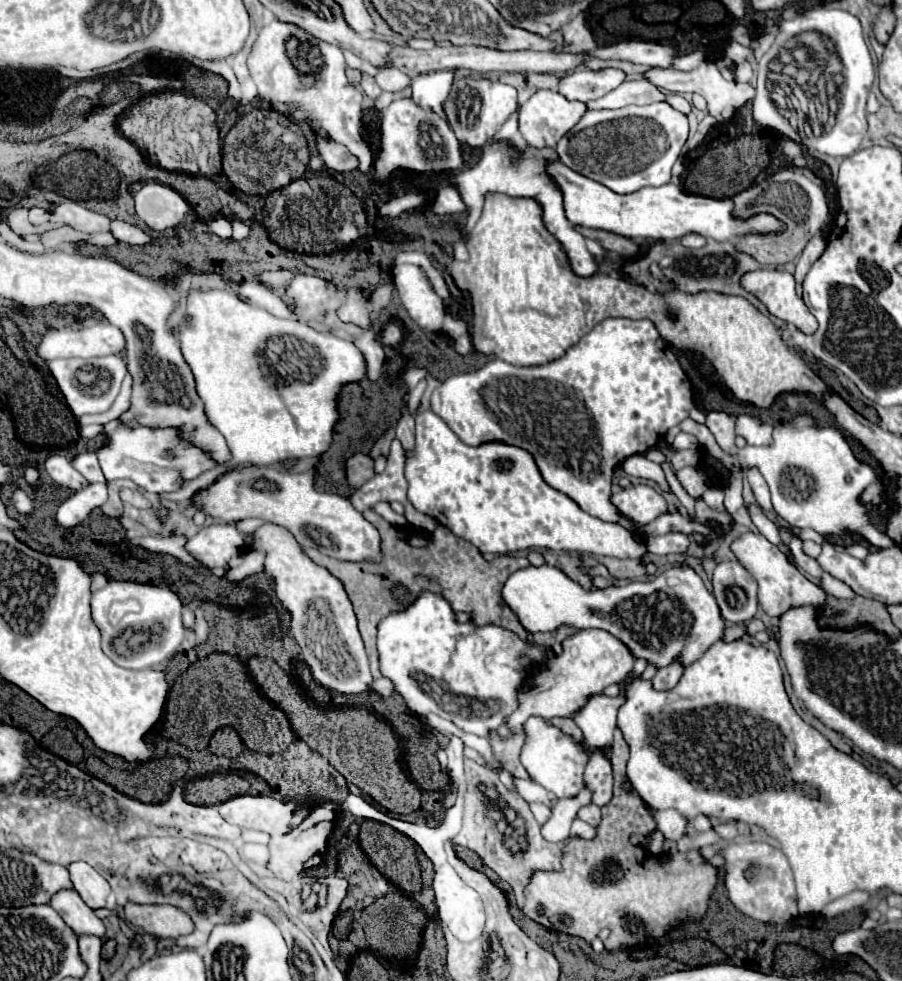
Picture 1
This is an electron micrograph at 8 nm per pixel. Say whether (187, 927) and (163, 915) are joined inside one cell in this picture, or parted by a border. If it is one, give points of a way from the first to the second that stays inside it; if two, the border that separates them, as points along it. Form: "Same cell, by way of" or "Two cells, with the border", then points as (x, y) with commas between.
Same cell, by way of (175, 925)

